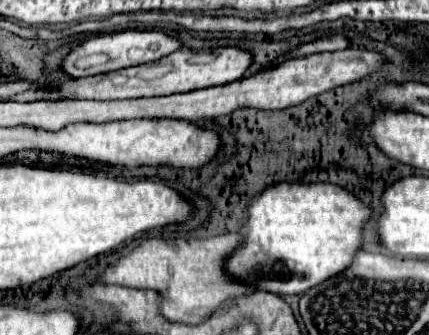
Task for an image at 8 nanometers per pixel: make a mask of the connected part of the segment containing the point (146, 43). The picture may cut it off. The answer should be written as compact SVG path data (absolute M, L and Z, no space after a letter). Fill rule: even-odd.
M122 31L114 35L98 35L74 47L72 53L66 55L62 69L70 77L88 77L88 75L108 73L108 71L148 63L148 61L158 61L160 57L164 57L166 53L174 53L176 49L180 49L180 43L160 31Z

